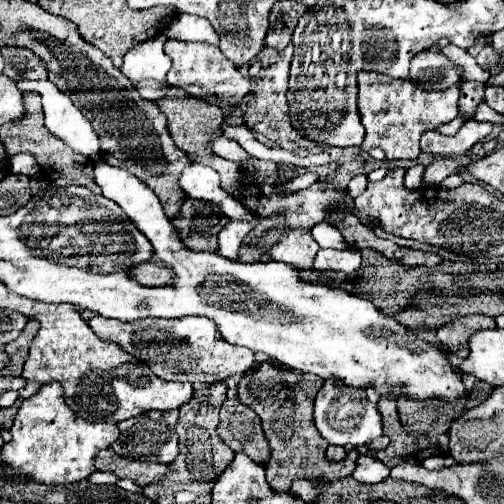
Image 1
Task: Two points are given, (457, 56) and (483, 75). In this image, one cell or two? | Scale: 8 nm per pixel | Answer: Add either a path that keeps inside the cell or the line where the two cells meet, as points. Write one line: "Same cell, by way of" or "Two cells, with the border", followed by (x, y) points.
Same cell, by way of (468, 66)

